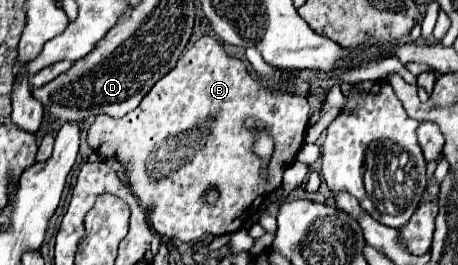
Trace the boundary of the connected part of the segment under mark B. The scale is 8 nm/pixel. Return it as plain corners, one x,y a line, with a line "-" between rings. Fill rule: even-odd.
202,37
178,59
176,67
150,89
150,93
134,111
120,119
108,115
96,117
88,131
88,143
98,155
106,159
126,161
130,165
128,185
140,199
142,207
152,207
150,219
160,235
168,239
190,241
198,239
204,233
212,233
216,237
226,233
230,235
242,229
242,225
254,215
254,211
260,209
268,193
280,185
284,169
294,163
294,157
304,143
308,117
310,107
306,97
284,89
272,91
272,87
258,83
250,77
246,65
240,59
230,57
216,39
-
246,117
264,121
274,137
276,149
270,159
270,181
264,181
260,177
260,159
250,151
252,135
242,125
-
210,189
218,191
218,199
214,203
208,203
204,199

